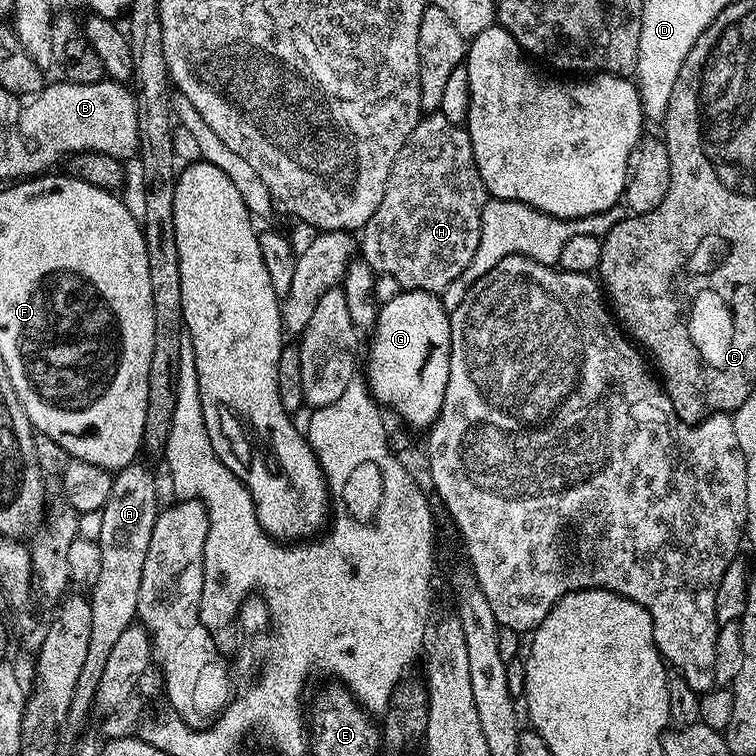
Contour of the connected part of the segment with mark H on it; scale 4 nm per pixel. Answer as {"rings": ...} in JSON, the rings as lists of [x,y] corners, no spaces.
{"rings":[[[441,114],[425,115],[418,122],[418,126],[414,126],[410,138],[406,138],[402,150],[398,150],[398,158],[394,158],[394,166],[390,166],[390,174],[386,178],[382,202],[378,202],[378,210],[374,210],[370,222],[364,224],[362,229],[364,237],[361,235],[358,240],[362,259],[372,267],[373,272],[393,277],[400,284],[401,289],[414,292],[431,292],[433,294],[443,293],[444,289],[450,286],[450,282],[454,282],[454,278],[461,276],[466,270],[466,266],[470,266],[470,262],[474,258],[474,250],[478,250],[480,219],[482,218],[485,199],[484,183],[476,169],[476,159],[474,158],[474,150],[470,146],[467,127],[447,121]]]}

